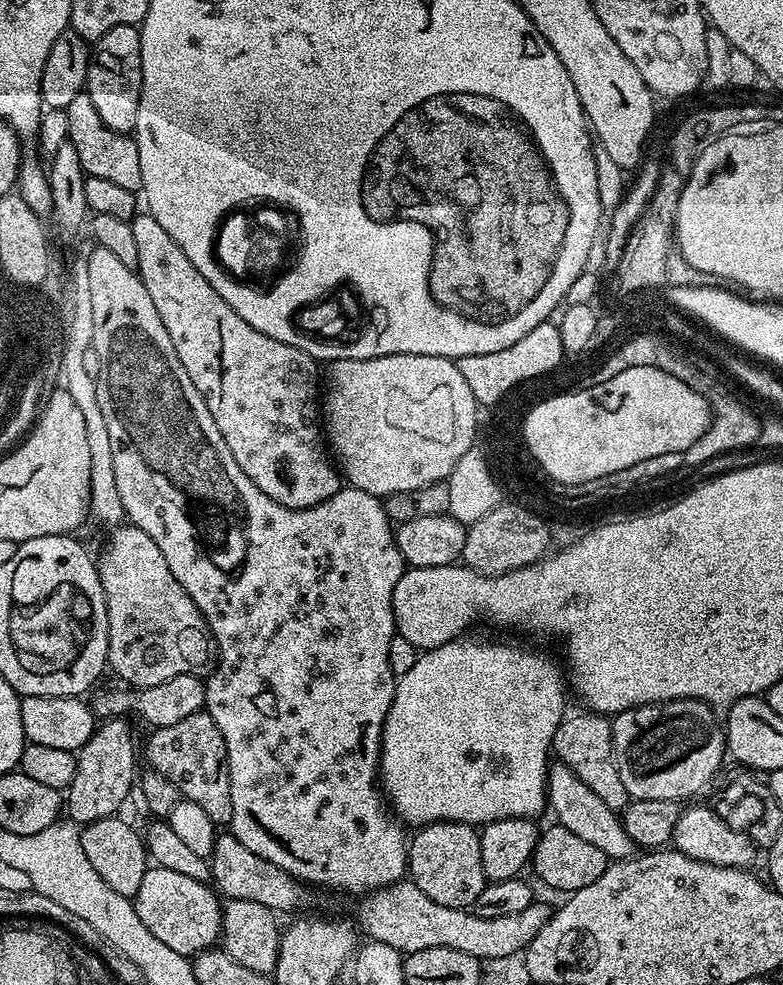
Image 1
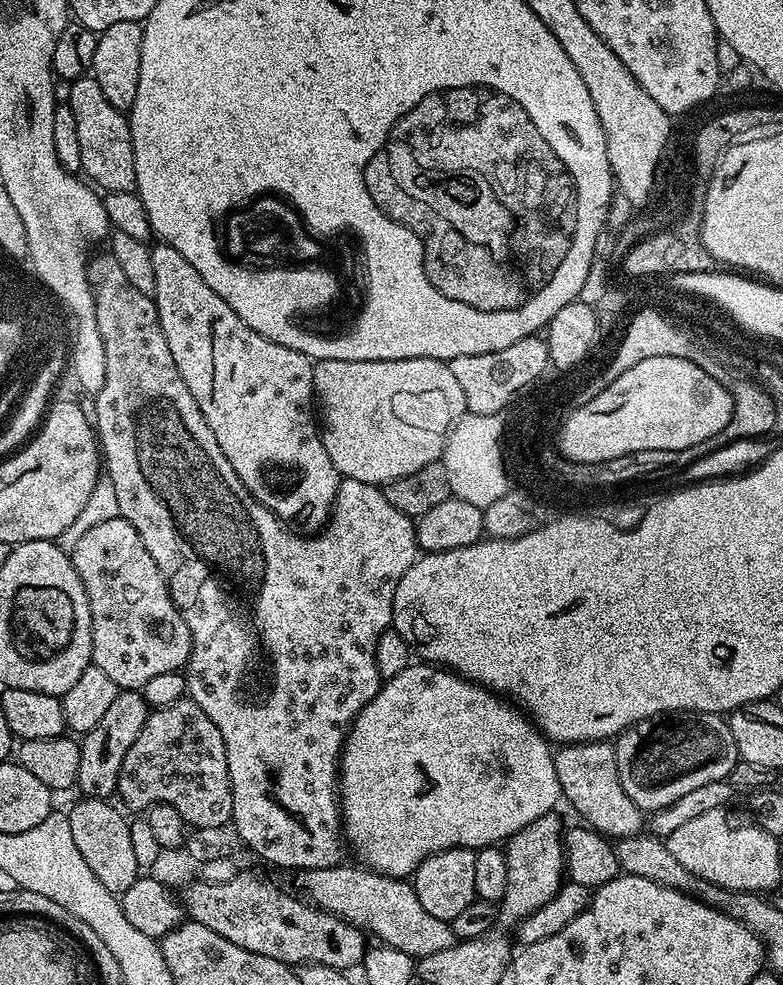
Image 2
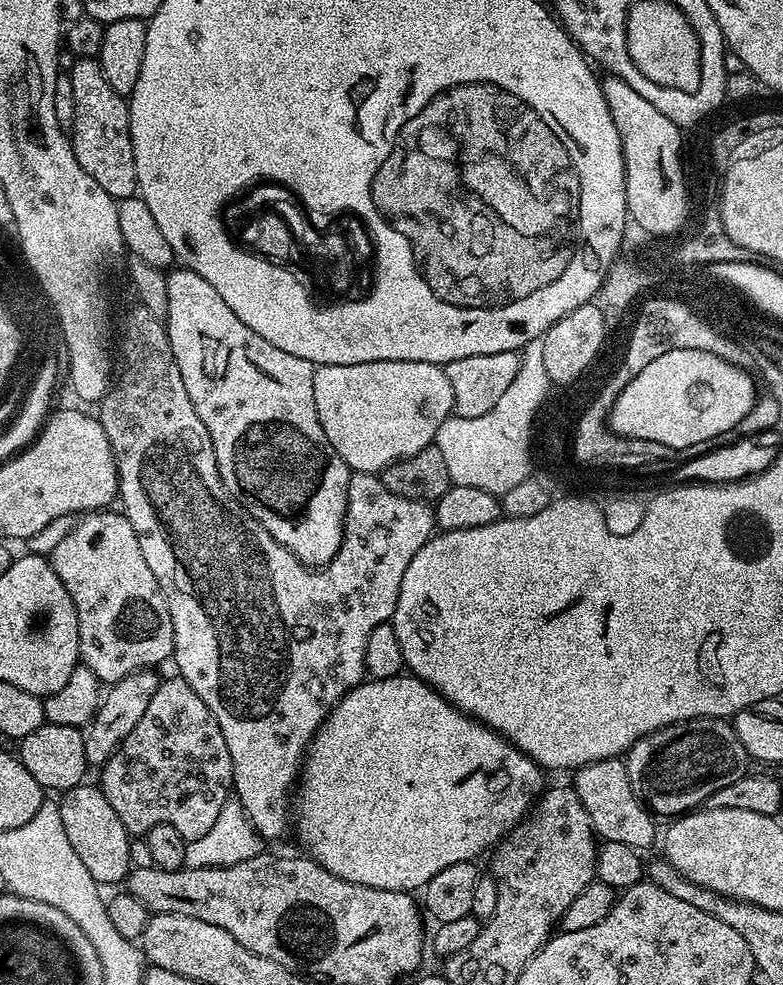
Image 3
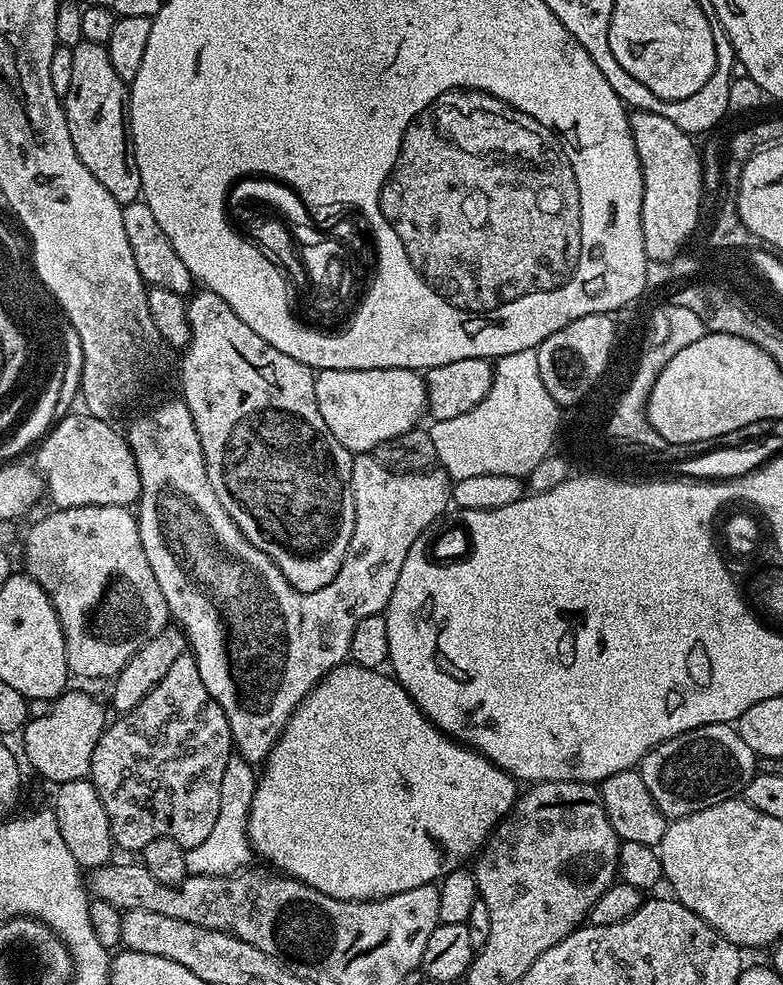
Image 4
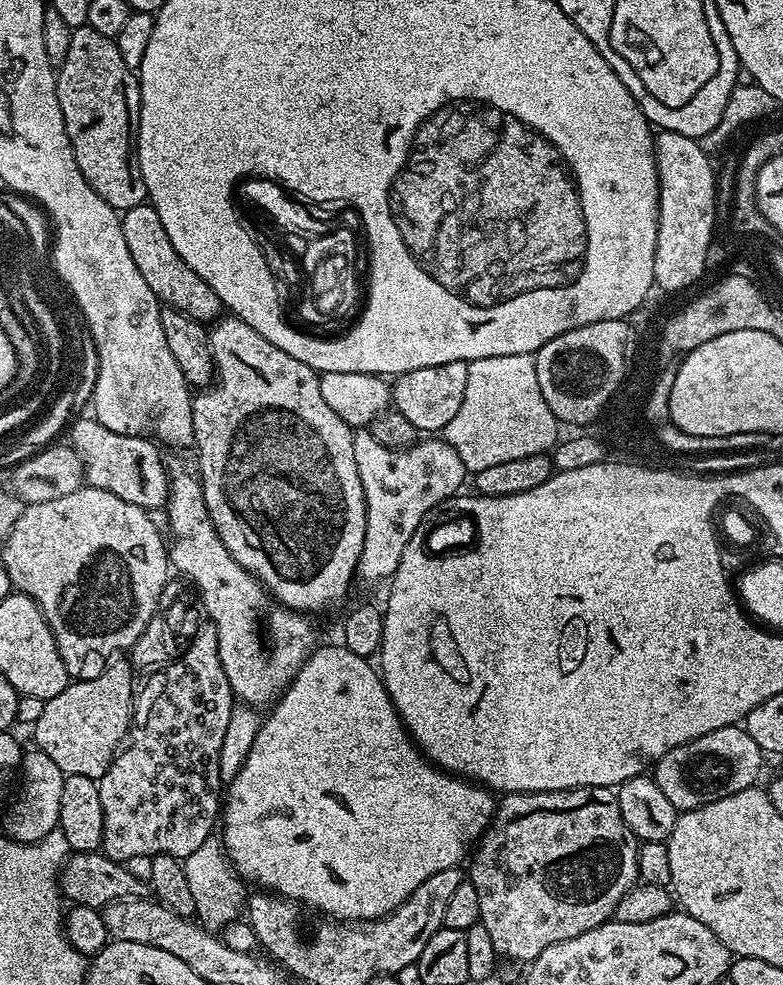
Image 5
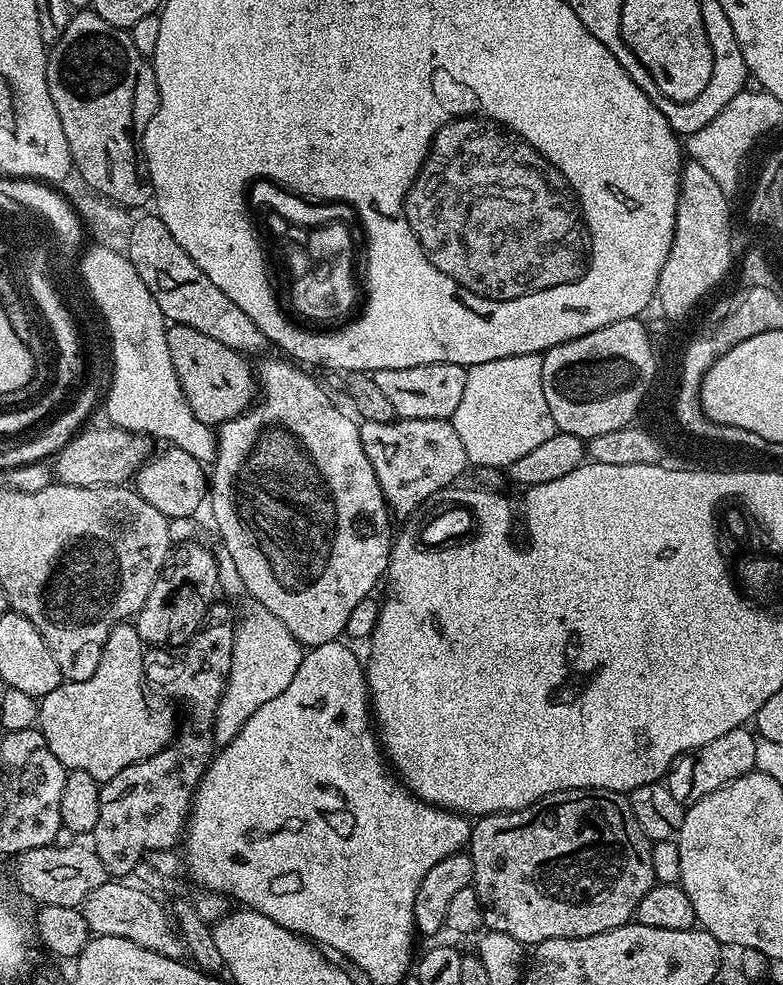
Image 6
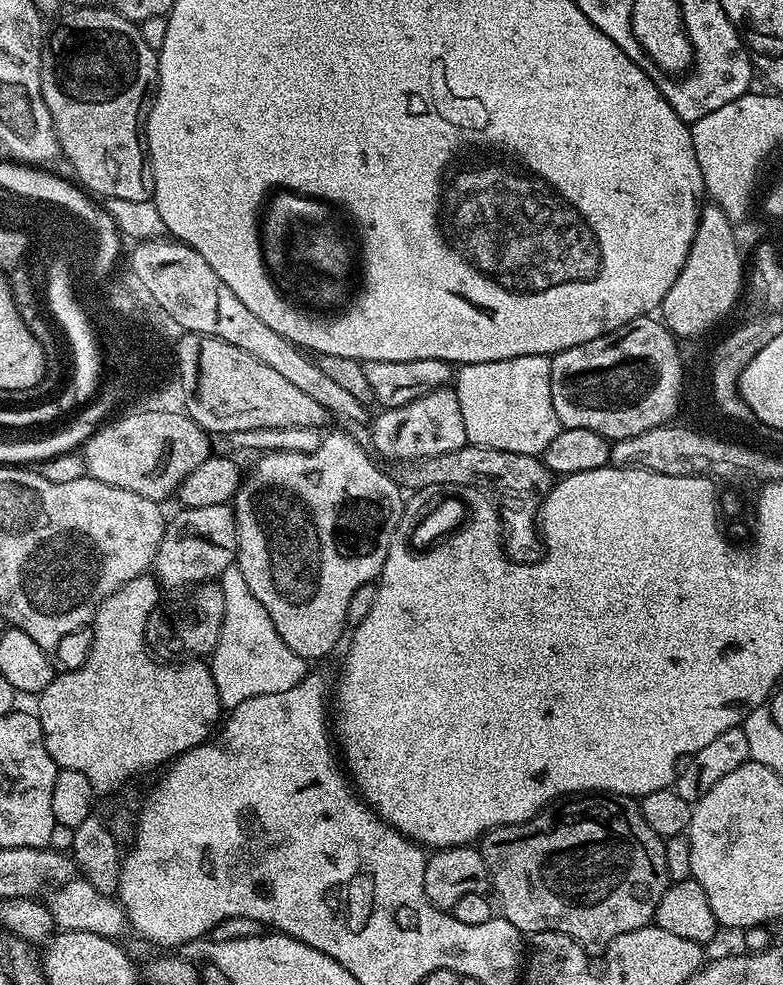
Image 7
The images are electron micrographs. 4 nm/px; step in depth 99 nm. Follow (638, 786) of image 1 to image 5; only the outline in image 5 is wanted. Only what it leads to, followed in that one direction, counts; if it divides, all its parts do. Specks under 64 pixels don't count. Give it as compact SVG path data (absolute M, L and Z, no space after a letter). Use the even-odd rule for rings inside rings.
M731 724L722 730L710 730L710 734L702 734L702 738L694 738L662 754L662 758L654 764L654 779L658 782L658 790L666 794L670 806L674 806L677 813L689 812L704 804L718 802L718 798L726 798L730 794L738 794L742 790L753 787L759 781L756 779L764 768L764 760L766 760L766 753L760 749L758 742L750 738L750 734L743 726Z

